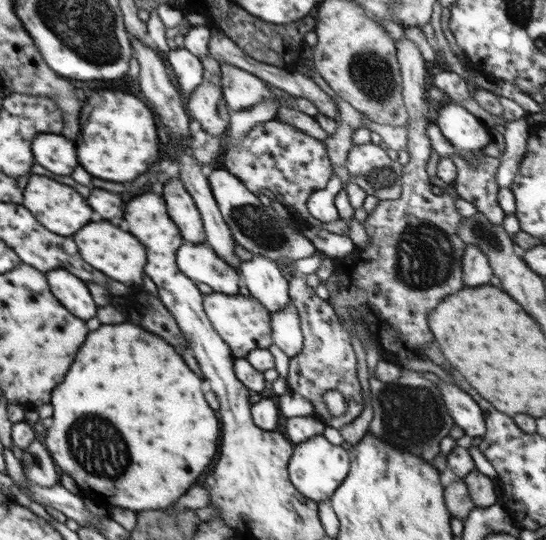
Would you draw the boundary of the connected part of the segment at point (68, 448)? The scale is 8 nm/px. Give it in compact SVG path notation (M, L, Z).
M131 323L101 325L97 331L91 333L91 339L87 339L87 347L83 347L83 355L79 355L79 363L75 363L75 367L71 367L71 375L67 375L67 383L63 383L63 387L59 387L59 391L55 391L55 403L50 403L53 415L47 422L45 447L59 467L59 471L70 475L82 489L83 496L95 504L106 508L116 506L137 513L146 510L169 509L209 467L221 440L221 423L218 420L217 412L207 405L205 395L201 391L201 387L205 386L204 379L195 375L193 371L189 371L183 357L177 355L175 349L169 343L165 343L161 337L157 337L137 325L131 325Z

